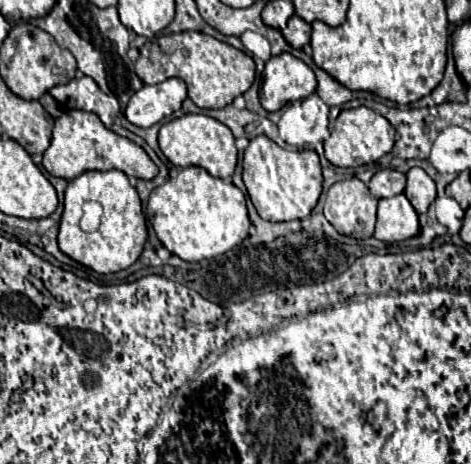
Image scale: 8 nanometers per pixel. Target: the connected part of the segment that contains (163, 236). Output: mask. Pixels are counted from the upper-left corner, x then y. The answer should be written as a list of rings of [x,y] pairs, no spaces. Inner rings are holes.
[[[200,166],[182,168],[174,178],[158,186],[150,194],[148,216],[160,242],[186,262],[200,262],[232,250],[248,236],[250,228],[242,190],[232,182],[210,176]]]

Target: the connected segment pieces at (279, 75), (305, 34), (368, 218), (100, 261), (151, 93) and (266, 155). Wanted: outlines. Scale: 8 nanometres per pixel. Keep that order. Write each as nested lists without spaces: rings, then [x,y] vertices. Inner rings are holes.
[[[282,52],[272,56],[264,68],[260,104],[268,112],[280,110],[284,104],[306,98],[316,92],[316,76],[300,58]]]
[[[294,14],[288,20],[288,26],[282,30],[282,34],[292,48],[302,48],[304,44],[310,42],[310,24]]]
[[[348,178],[330,186],[324,216],[340,234],[364,240],[374,234],[376,204],[378,200],[362,180]]]
[[[106,170],[106,172],[84,172],[82,176],[68,182],[66,194],[64,194],[64,214],[60,220],[60,234],[58,234],[58,246],[64,254],[74,258],[76,262],[100,272],[110,274],[128,268],[138,260],[138,256],[144,250],[144,244],[148,240],[146,230],[146,218],[142,214],[142,204],[138,198],[136,188],[132,188],[128,176],[118,170]],[[86,200],[96,200],[102,204],[102,224],[96,232],[84,232],[80,228],[82,218],[82,204]]]
[[[170,78],[156,86],[142,86],[142,90],[138,90],[130,98],[126,118],[136,126],[150,128],[178,112],[184,100],[186,100],[184,80]]]
[[[256,136],[244,150],[244,184],[262,220],[302,220],[314,210],[322,192],[322,168],[314,150],[286,150],[266,136]]]

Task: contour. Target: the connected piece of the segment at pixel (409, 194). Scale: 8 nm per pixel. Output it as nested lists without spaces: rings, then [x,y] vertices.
[[[410,168],[406,176],[408,176],[408,184],[406,184],[404,194],[414,206],[414,210],[418,214],[424,214],[436,198],[436,186],[422,168]]]

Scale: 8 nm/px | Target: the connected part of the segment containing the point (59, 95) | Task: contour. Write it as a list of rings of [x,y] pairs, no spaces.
[[[88,76],[74,78],[68,84],[54,86],[50,90],[50,94],[66,110],[78,108],[78,110],[86,110],[86,112],[98,114],[106,128],[110,128],[114,124],[114,118],[121,115],[119,101],[114,96],[104,94],[98,88],[98,84]]]

